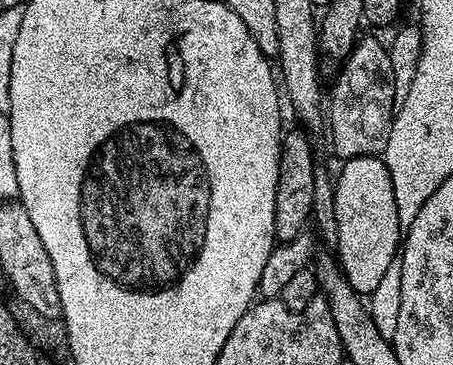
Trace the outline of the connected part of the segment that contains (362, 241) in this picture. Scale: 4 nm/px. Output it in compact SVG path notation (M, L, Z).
M379 155L349 156L343 161L340 173L334 176L334 216L337 219L338 242L334 249L340 271L355 292L369 294L397 263L398 249L402 244L402 229L398 222L398 206L394 206L394 182L390 170Z

